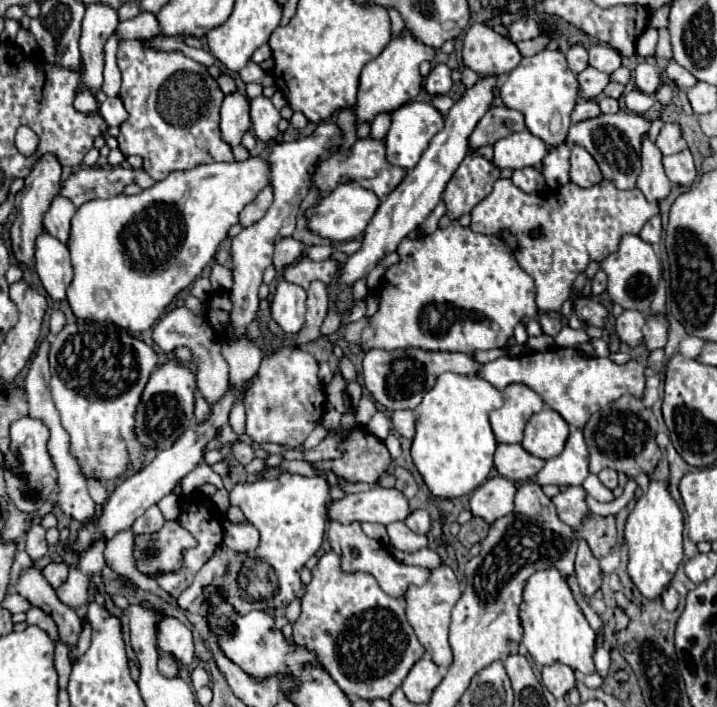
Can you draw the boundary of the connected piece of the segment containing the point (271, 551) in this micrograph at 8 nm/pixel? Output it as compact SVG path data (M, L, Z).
M285 473L275 481L243 483L231 491L231 505L237 505L243 511L245 519L251 525L255 525L261 535L259 547L257 547L257 557L269 561L279 577L277 595L267 605L241 601L237 583L223 583L221 585L223 597L235 609L237 615L245 615L251 607L263 607L263 609L275 611L277 607L289 605L293 599L297 599L299 591L303 589L303 583L299 579L301 569L307 563L307 559L319 551L319 547L323 543L325 525L327 525L325 509L327 509L329 501L331 501L329 481L325 475L311 479L311 477Z

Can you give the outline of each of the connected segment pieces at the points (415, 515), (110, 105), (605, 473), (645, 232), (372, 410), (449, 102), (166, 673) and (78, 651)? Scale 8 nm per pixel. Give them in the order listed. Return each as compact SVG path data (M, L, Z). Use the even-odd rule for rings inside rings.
M415 509L415 511L411 511L409 517L405 519L405 525L407 525L411 531L415 531L415 533L425 535L425 533L429 531L429 527L431 527L429 513L427 513L425 509Z
M113 97L113 99L107 99L105 103L101 103L99 113L109 127L119 127L127 119L127 111L119 97Z
M603 469L597 477L605 487L609 487L609 489L617 487L617 471L615 469Z
M657 215L651 217L651 219L643 225L639 237L641 237L643 241L647 241L647 243L659 243L659 239L661 239L661 217L657 217Z
M361 397L361 403L359 403L359 409L357 409L357 415L355 415L355 419L357 419L357 423L359 425L365 425L373 415L377 413L377 405L373 403L373 399L369 399L369 397Z
M437 95L437 97L433 97L433 105L435 105L435 109L443 115L443 117L447 117L447 113L449 113L449 109L453 107L453 99L451 97L447 97L447 95Z
M163 655L159 657L159 673L163 677L177 677L179 675L179 667L177 667L177 661L169 655Z
M85 618L83 631L79 637L79 643L77 644L77 647L75 647L75 649L72 649L70 651L69 654L70 657L80 657L89 649L91 644L91 634L92 634L91 626L88 620Z

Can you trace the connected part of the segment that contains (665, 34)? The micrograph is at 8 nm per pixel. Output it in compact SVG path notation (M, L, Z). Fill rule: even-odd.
M661 28L658 30L658 44L656 48L656 57L663 57L663 59L671 59L673 53L671 53L670 35L667 28Z

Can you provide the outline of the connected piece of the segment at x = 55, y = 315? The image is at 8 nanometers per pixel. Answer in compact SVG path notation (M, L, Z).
M55 309L55 311L51 311L51 321L49 321L49 329L51 329L51 337L53 335L57 335L63 327L65 327L65 315L63 315L63 311L59 311L59 309Z

